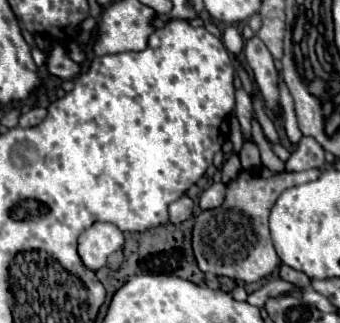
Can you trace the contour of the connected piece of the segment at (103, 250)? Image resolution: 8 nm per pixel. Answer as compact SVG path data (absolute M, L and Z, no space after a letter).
M93 223L79 237L79 255L91 271L97 271L113 251L123 247L123 241L123 233L113 223Z

